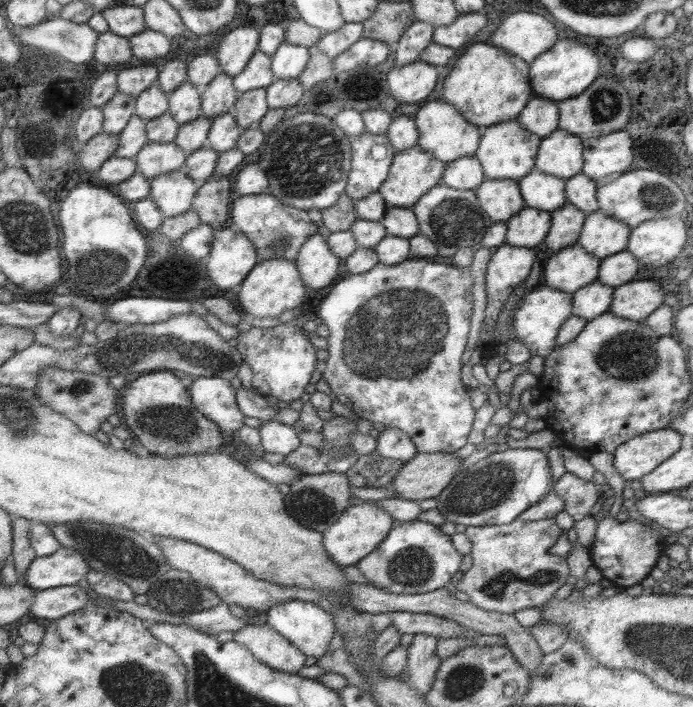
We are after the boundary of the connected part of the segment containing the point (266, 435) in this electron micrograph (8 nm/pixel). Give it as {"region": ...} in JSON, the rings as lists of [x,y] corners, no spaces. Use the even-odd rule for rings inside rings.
{"region":[[[277,419],[262,421],[259,426],[261,447],[265,452],[286,456],[301,445],[299,432],[293,425],[284,424]]]}

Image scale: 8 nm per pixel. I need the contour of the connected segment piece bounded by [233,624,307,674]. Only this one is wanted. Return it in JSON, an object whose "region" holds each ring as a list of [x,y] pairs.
{"region":[[[247,624],[242,630],[234,632],[233,638],[244,644],[257,660],[273,670],[298,674],[306,664],[307,656],[302,654],[299,648],[276,629],[266,625]]]}

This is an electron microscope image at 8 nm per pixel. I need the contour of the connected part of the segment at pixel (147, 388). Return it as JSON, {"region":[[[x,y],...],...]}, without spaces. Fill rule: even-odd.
{"region":[[[168,370],[146,372],[127,384],[122,391],[122,412],[135,440],[150,453],[174,457],[222,450],[224,434],[213,420],[197,410],[182,379]]]}

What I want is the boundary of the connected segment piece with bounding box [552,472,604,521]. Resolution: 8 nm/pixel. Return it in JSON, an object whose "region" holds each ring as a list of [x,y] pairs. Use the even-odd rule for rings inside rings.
{"region":[[[566,472],[556,480],[552,490],[564,501],[564,509],[573,519],[582,520],[590,515],[596,502],[603,499],[604,494],[599,491],[594,482],[582,480],[570,472]]]}

